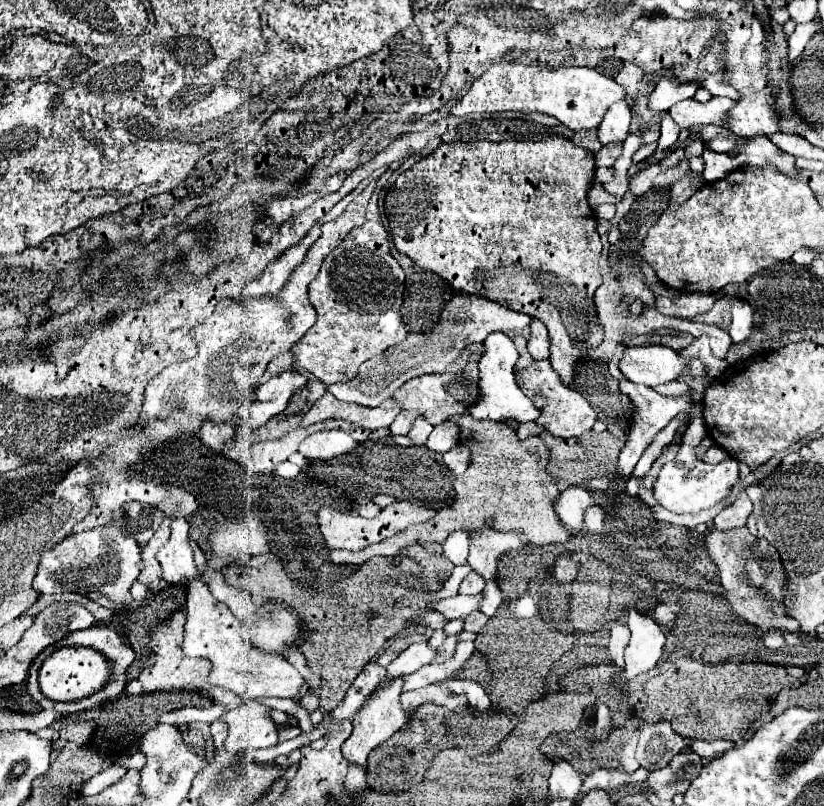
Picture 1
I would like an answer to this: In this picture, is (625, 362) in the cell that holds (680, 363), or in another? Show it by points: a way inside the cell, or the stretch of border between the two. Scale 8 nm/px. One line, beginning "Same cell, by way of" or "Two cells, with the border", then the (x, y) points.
Same cell, by way of (624, 366)

